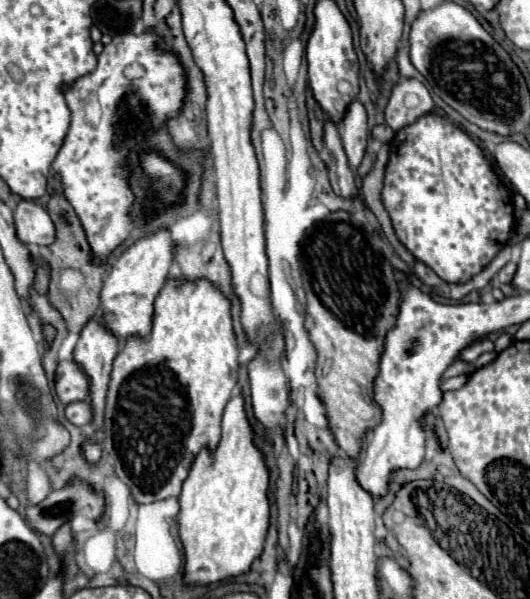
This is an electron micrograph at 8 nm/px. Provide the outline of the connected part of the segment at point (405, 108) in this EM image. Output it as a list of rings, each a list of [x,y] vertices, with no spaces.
[[[400,77],[392,87],[388,105],[384,109],[386,125],[394,131],[414,123],[418,117],[434,109],[434,101],[428,89],[416,79]]]

